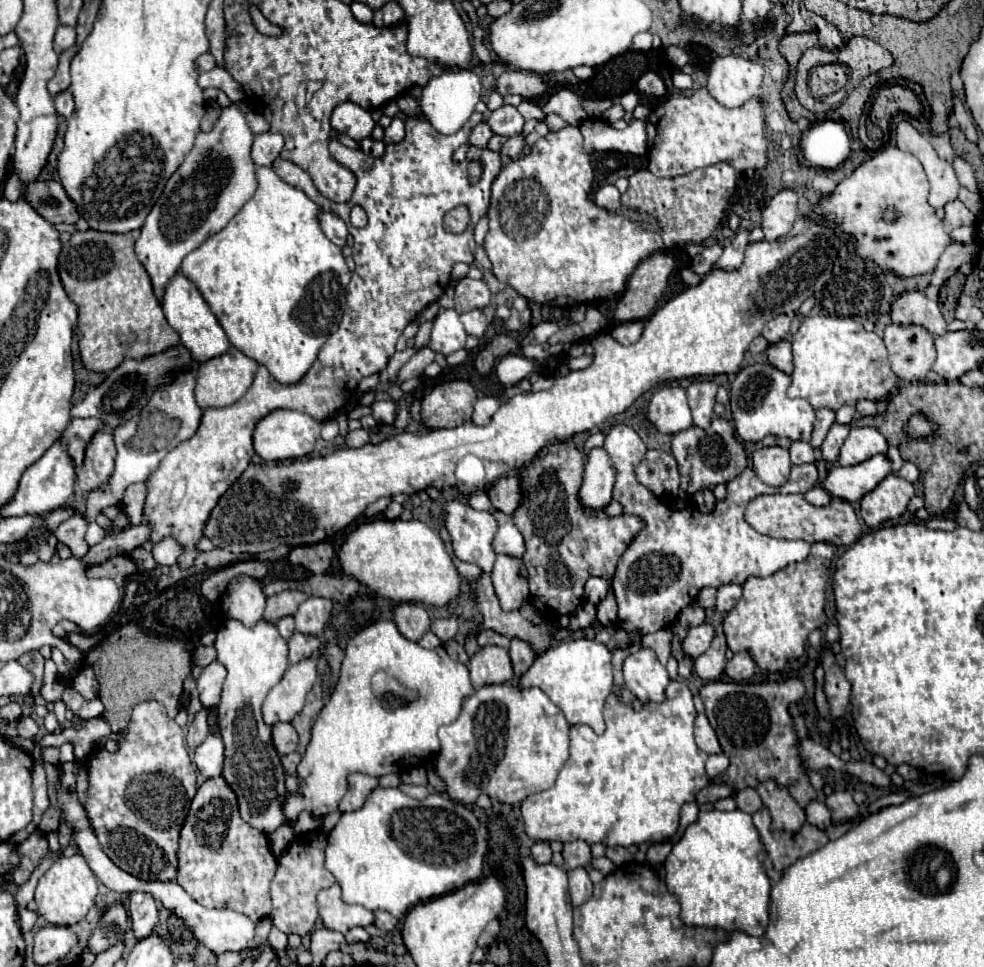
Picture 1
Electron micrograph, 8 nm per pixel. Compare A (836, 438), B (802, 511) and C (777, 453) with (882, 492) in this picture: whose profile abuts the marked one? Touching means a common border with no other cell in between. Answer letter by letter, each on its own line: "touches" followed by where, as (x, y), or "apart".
A: apart
B: touches (861, 520)
C: apart

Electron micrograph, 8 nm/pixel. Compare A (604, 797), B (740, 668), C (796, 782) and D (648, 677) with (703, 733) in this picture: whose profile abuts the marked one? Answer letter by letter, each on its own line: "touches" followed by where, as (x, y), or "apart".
A: touches (694, 737)
B: apart
C: touches (714, 730)
D: apart

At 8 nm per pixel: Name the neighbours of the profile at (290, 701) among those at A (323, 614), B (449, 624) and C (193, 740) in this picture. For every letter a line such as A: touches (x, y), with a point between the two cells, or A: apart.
A: apart
B: apart
C: apart

